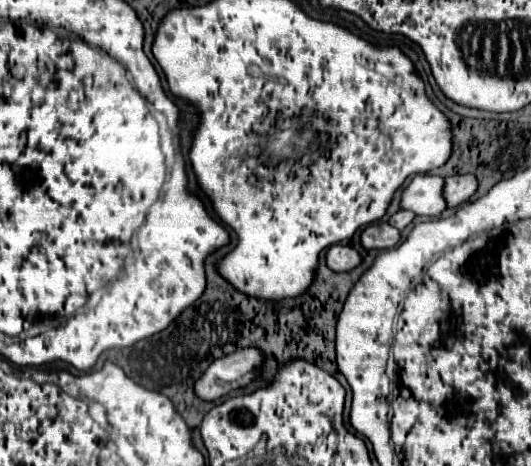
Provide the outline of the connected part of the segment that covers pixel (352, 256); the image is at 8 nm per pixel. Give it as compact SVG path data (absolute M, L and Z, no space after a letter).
M332 245L326 253L326 263L332 271L352 271L362 263L362 255L350 245Z

